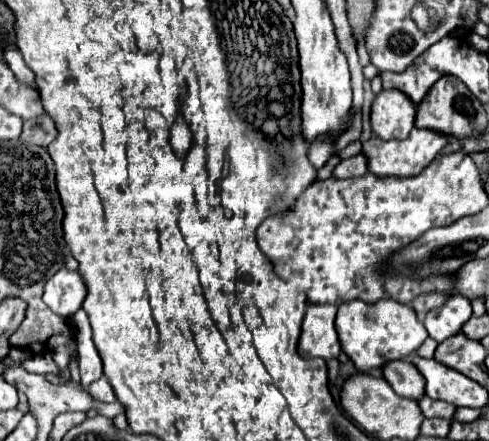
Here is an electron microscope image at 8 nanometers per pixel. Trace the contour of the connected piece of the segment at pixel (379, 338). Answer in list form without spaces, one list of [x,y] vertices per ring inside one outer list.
[[[359,300],[345,302],[339,306],[335,326],[343,352],[353,360],[359,372],[381,370],[391,360],[403,360],[411,356],[429,336],[423,322],[417,318],[415,310],[395,300],[383,300],[375,306]]]

